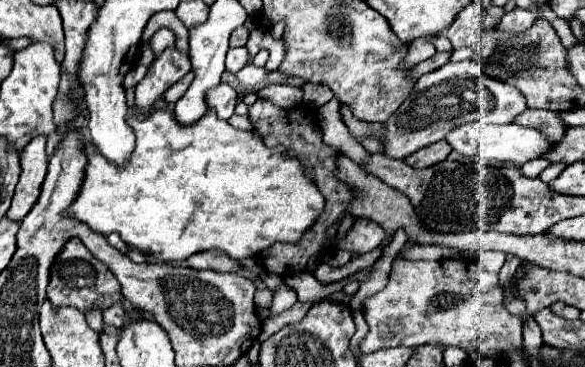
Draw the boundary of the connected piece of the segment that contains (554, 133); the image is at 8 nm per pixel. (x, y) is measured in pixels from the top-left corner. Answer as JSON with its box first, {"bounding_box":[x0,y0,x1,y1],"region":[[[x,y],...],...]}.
{"bounding_box":[515,110,569,142],"region":[[[525,110],[519,118],[515,118],[515,122],[519,122],[521,126],[535,126],[539,130],[545,130],[551,142],[561,142],[569,128],[559,112],[553,110]]]}

